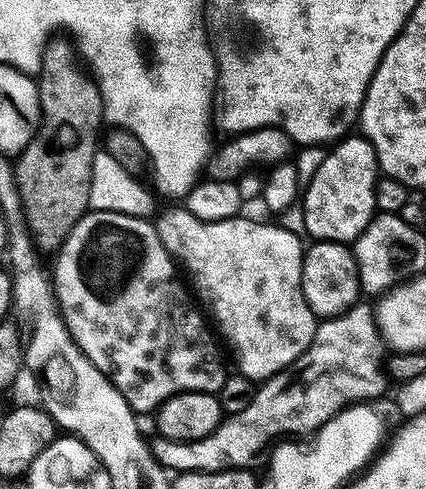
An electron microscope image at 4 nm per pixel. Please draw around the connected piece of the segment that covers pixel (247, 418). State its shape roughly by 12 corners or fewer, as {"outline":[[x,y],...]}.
{"outline":[[360,301],[316,326],[307,357],[272,375],[209,437],[154,440],[168,472],[252,466],[280,437],[339,411],[337,363],[389,377]]}

